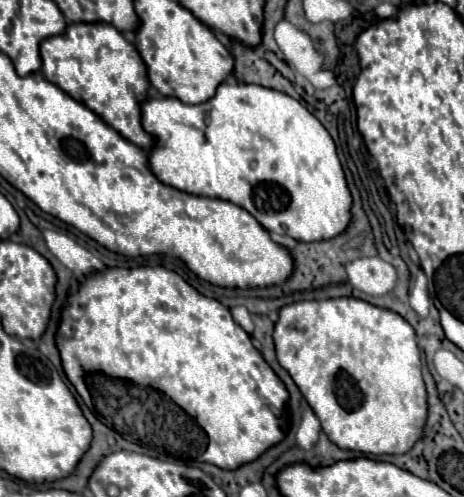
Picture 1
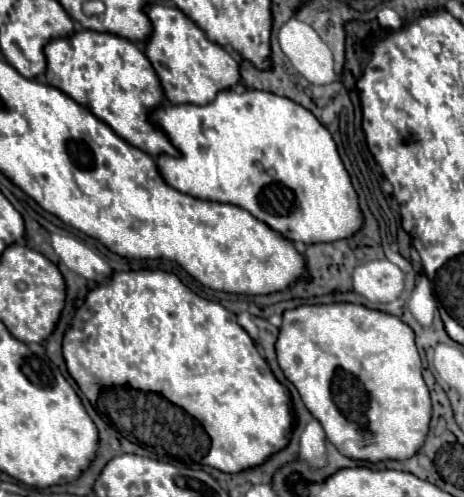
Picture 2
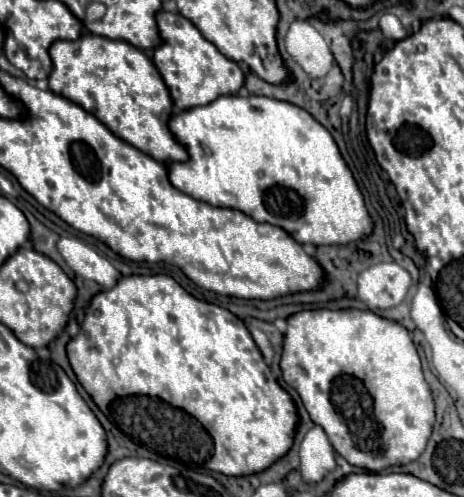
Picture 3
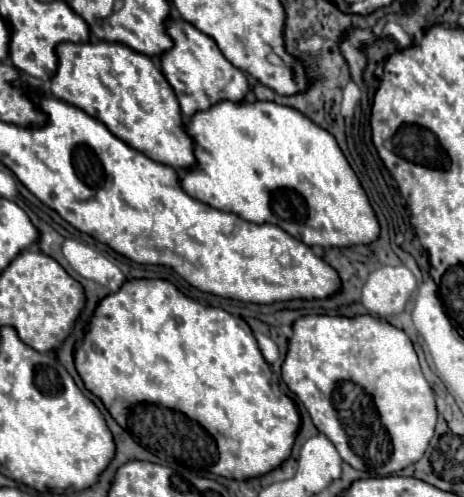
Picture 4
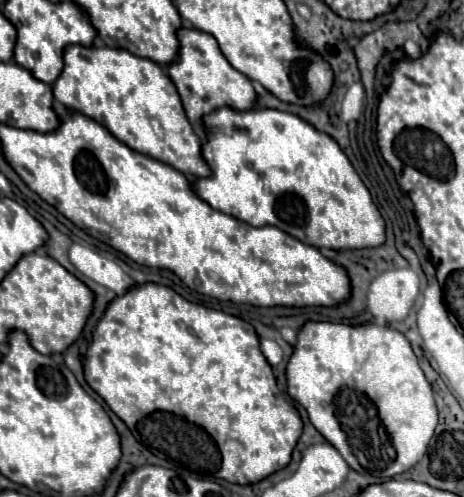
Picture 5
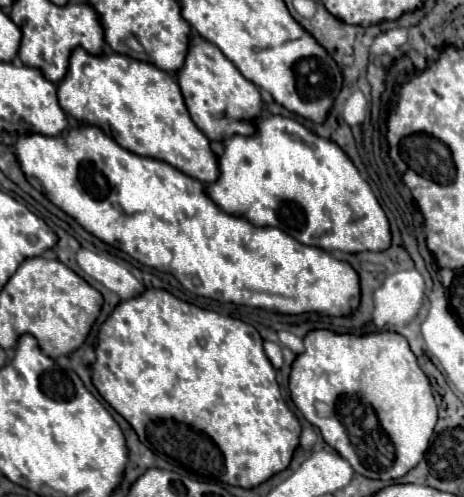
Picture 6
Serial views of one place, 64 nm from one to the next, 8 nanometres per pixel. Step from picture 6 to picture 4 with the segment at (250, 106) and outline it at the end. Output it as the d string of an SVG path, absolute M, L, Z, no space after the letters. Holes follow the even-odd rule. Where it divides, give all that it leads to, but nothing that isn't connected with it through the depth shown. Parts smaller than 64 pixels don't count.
M168 18L166 34L172 38L174 46L160 54L160 66L168 84L174 88L184 118L190 118L194 112L206 110L220 100L240 102L246 96L250 88L246 74L224 58L212 38L182 18Z

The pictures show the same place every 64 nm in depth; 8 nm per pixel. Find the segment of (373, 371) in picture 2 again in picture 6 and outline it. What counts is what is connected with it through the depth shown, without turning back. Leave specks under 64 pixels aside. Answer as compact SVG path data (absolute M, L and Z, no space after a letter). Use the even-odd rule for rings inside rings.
M326 328L310 330L304 336L304 352L292 362L290 394L306 420L320 430L326 444L344 456L354 472L376 480L396 480L412 470L424 458L438 420L430 382L420 370L406 338L398 332L340 334ZM318 404L326 404L330 412L320 414Z

